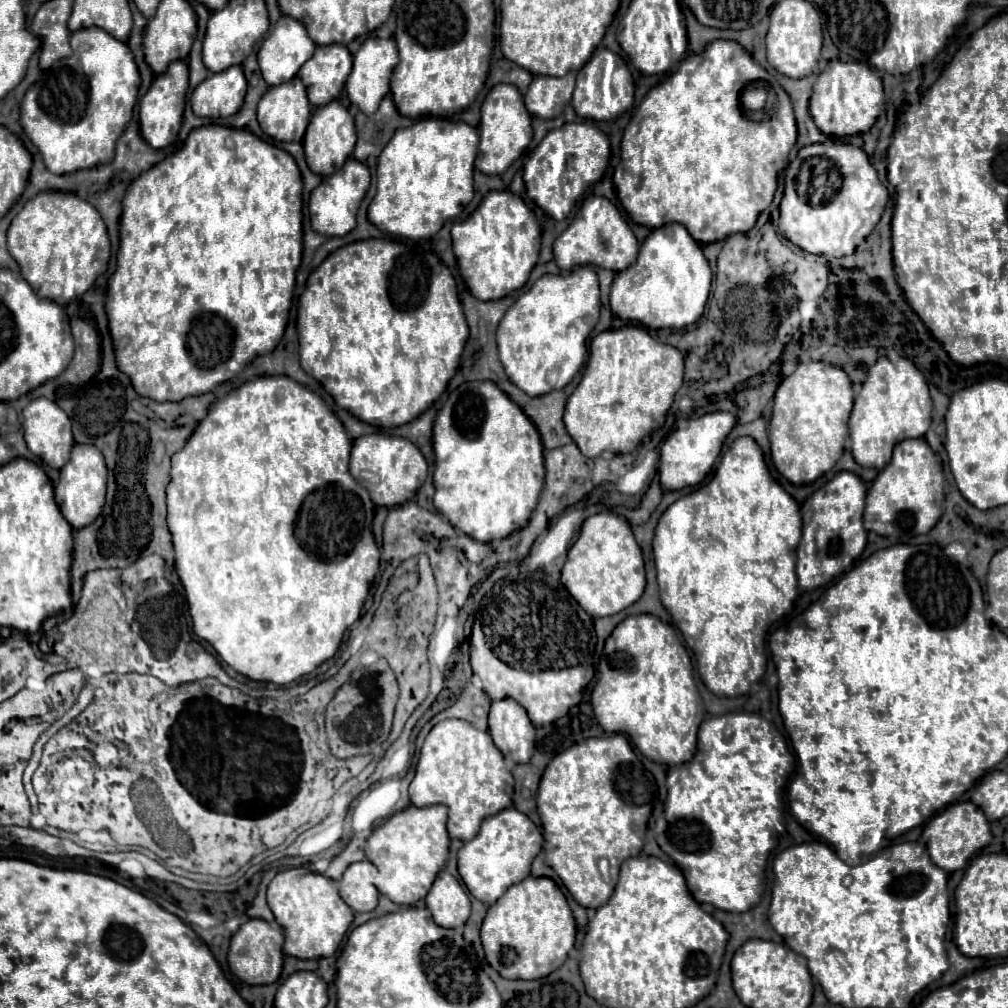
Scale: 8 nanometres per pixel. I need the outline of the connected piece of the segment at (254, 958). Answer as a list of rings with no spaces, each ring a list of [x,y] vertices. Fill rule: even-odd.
[[[247,920],[231,938],[227,956],[231,972],[247,984],[273,984],[279,978],[283,966],[283,942],[285,934],[279,926],[265,920]]]

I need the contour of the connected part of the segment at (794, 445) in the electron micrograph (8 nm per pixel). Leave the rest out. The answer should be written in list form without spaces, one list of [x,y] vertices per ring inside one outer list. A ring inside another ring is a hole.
[[[803,362],[779,384],[769,422],[769,440],[773,464],[789,482],[809,484],[831,470],[841,458],[849,434],[847,422],[853,396],[845,370],[829,362]]]

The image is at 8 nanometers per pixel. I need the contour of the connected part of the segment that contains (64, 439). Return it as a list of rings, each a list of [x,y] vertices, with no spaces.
[[[37,398],[23,408],[23,433],[27,448],[39,456],[47,466],[61,468],[69,460],[73,448],[72,422],[69,416],[47,398]]]

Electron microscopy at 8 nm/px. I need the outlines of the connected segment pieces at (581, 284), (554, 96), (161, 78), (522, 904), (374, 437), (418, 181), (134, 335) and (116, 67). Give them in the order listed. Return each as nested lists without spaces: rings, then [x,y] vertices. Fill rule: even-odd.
[[[581,266],[581,268],[575,268],[573,272],[569,272],[567,276],[555,276],[555,274],[545,274],[545,276],[541,276],[541,278],[531,286],[529,292],[525,292],[523,296],[519,296],[519,298],[515,300],[515,304],[507,310],[507,314],[503,316],[503,320],[501,320],[499,326],[497,326],[496,342],[497,346],[499,346],[499,360],[501,360],[503,368],[505,368],[505,372],[509,374],[509,380],[511,380],[517,388],[525,390],[525,394],[547,394],[549,390],[559,390],[559,388],[567,386],[567,384],[573,380],[573,376],[581,370],[581,366],[585,364],[585,358],[587,358],[587,344],[585,344],[585,340],[589,338],[589,334],[591,334],[593,326],[597,324],[597,320],[599,320],[599,282],[597,282],[597,274],[595,274],[593,268]]]
[[[569,72],[563,78],[535,76],[525,94],[525,106],[533,116],[555,118],[563,112],[565,104],[571,102],[573,88],[575,72]]]
[[[183,60],[173,62],[165,74],[159,74],[149,92],[139,100],[139,122],[141,122],[141,134],[153,148],[165,148],[177,140],[181,120],[183,120],[183,108],[185,108],[185,96],[189,90],[189,68]]]
[[[527,876],[489,906],[481,926],[481,942],[487,962],[503,978],[545,978],[567,960],[575,944],[575,918],[565,894],[551,878]]]
[[[367,434],[361,436],[353,442],[351,450],[351,462],[349,462],[349,472],[361,486],[365,486],[377,506],[397,506],[397,502],[405,502],[415,496],[415,492],[421,488],[421,484],[427,478],[427,462],[421,454],[421,450],[409,442],[407,438],[395,438],[395,436],[385,436],[385,434]]]
[[[423,118],[409,128],[399,128],[387,142],[377,162],[377,194],[369,204],[369,220],[383,232],[403,238],[431,238],[449,218],[455,218],[473,198],[473,162],[477,156],[479,132],[463,120]]]
[[[209,124],[195,128],[177,151],[147,172],[143,172],[127,190],[123,198],[123,216],[120,218],[120,248],[117,252],[115,274],[109,278],[105,310],[109,318],[109,330],[115,348],[115,360],[121,372],[125,372],[137,394],[153,398],[157,402],[165,400],[181,400],[187,396],[199,396],[211,392],[217,384],[231,380],[235,374],[243,370],[247,362],[255,356],[267,354],[277,346],[285,332],[295,272],[301,264],[301,172],[293,160],[293,156],[265,140],[257,138],[249,130],[237,130],[229,126]]]
[[[85,28],[71,34],[73,54],[55,62],[49,70],[43,72],[41,80],[35,82],[23,102],[21,102],[21,126],[31,142],[39,148],[47,170],[53,174],[77,172],[83,168],[93,168],[113,160],[115,142],[125,132],[127,122],[131,120],[133,106],[137,102],[137,92],[141,76],[129,46],[101,28]]]

